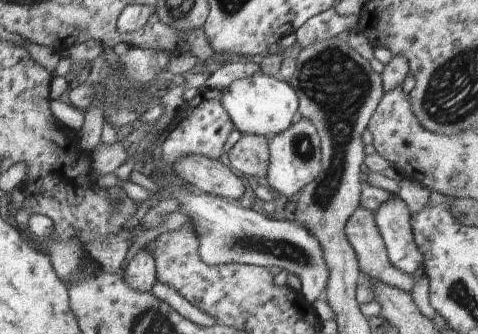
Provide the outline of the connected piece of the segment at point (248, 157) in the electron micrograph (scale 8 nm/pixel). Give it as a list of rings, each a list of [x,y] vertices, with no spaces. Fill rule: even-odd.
[[[242,134],[229,152],[230,166],[264,182],[271,169],[270,140],[255,134]]]

